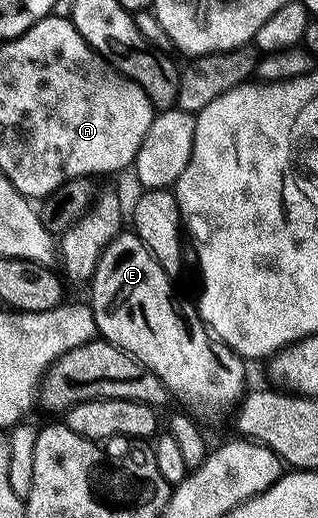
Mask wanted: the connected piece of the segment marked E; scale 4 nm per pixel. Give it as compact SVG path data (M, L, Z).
M123 232L110 241L108 248L104 248L96 264L94 277L88 283L90 289L88 309L94 314L101 341L111 342L116 348L128 352L128 356L144 364L144 368L153 372L173 397L175 394L184 405L191 406L186 408L191 411L199 410L202 414L218 414L226 409L229 411L247 389L247 363L239 358L235 350L228 348L211 335L203 324L202 317L198 315L197 305L193 301L185 302L174 291L174 286L175 279L164 272L156 256L148 252L148 248L137 234Z

